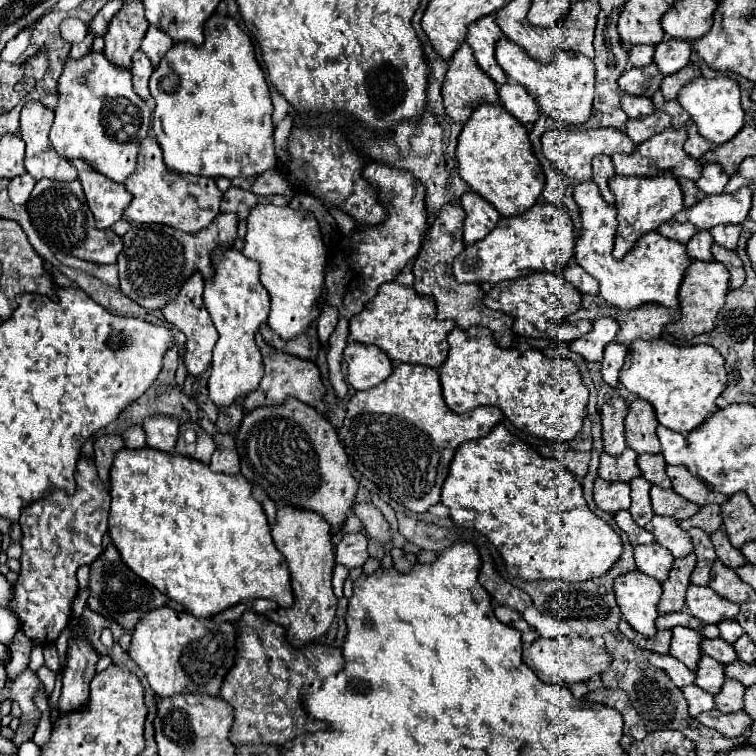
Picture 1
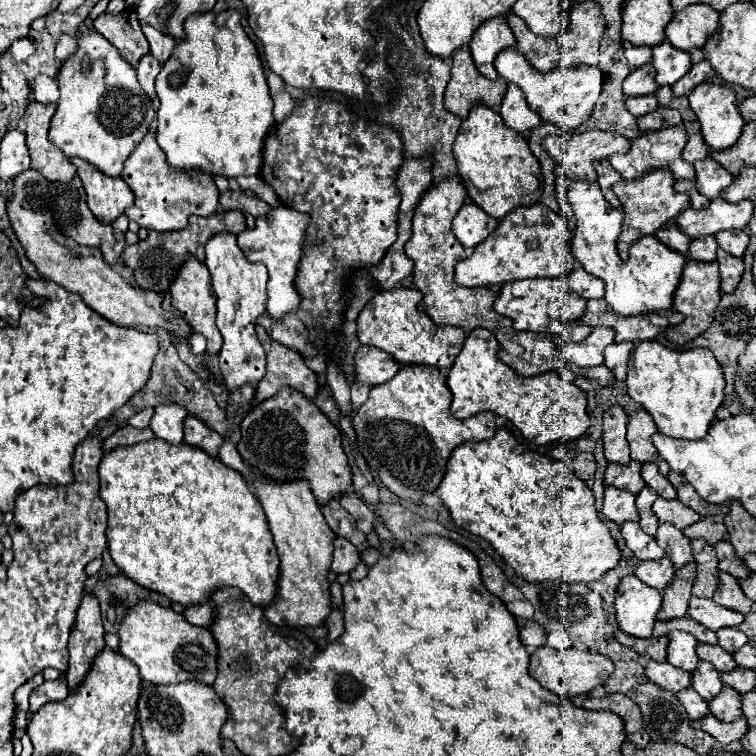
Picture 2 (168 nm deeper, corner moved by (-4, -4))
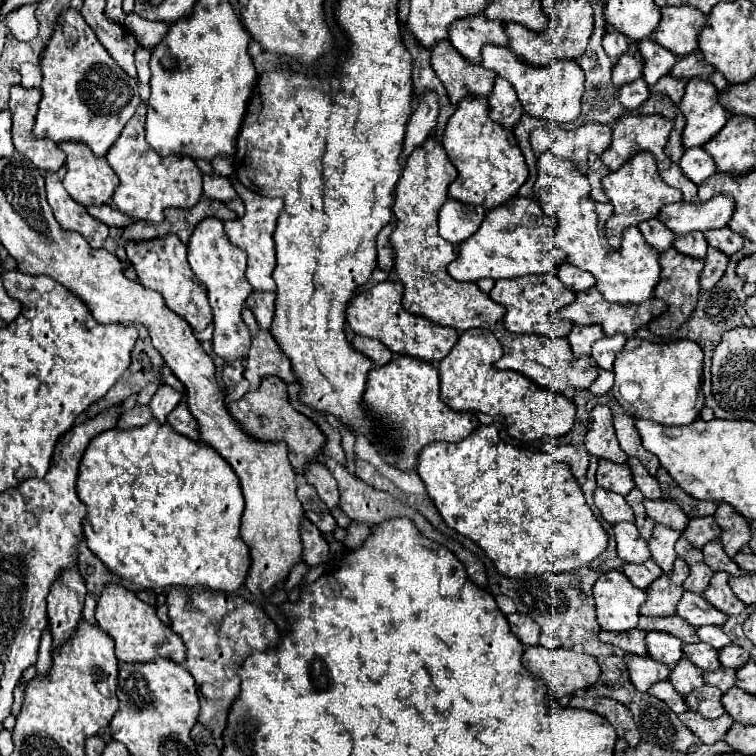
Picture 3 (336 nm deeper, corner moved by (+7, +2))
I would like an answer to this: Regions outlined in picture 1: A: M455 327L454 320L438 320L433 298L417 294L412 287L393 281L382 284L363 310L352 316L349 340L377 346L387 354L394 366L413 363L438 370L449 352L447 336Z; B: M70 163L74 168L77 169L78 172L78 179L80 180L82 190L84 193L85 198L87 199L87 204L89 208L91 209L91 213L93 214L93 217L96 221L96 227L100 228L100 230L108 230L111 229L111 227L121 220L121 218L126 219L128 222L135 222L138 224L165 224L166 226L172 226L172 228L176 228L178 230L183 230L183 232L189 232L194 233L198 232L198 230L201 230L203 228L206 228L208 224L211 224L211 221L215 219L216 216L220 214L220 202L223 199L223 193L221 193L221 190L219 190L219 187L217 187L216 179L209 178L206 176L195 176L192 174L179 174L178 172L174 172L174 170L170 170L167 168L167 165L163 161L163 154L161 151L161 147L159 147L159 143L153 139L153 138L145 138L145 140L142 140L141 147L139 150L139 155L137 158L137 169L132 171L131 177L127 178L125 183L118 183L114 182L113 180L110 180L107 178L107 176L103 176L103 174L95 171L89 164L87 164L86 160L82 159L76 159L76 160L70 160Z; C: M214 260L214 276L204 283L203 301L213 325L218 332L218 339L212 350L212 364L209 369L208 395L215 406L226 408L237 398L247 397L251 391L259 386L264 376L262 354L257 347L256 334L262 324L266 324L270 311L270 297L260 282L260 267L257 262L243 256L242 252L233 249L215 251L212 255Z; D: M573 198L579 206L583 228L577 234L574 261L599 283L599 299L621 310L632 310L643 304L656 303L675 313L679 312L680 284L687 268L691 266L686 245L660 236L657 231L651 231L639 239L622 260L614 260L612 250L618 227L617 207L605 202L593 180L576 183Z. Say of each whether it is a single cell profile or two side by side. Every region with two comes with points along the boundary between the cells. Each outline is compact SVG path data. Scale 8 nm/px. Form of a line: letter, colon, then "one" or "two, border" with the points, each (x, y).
A: one
B: two, border (124, 183), (132, 198), (123, 211), (123, 217)
C: one
D: one

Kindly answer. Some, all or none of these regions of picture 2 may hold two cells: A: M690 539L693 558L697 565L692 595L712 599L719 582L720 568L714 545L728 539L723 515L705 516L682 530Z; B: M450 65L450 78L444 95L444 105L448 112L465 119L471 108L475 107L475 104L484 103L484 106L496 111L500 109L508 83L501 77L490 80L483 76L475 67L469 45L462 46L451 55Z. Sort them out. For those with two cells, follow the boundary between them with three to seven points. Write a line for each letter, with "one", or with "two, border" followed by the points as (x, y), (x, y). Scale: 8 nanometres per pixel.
A: two, border (690, 540), (701, 537), (713, 546)
B: one

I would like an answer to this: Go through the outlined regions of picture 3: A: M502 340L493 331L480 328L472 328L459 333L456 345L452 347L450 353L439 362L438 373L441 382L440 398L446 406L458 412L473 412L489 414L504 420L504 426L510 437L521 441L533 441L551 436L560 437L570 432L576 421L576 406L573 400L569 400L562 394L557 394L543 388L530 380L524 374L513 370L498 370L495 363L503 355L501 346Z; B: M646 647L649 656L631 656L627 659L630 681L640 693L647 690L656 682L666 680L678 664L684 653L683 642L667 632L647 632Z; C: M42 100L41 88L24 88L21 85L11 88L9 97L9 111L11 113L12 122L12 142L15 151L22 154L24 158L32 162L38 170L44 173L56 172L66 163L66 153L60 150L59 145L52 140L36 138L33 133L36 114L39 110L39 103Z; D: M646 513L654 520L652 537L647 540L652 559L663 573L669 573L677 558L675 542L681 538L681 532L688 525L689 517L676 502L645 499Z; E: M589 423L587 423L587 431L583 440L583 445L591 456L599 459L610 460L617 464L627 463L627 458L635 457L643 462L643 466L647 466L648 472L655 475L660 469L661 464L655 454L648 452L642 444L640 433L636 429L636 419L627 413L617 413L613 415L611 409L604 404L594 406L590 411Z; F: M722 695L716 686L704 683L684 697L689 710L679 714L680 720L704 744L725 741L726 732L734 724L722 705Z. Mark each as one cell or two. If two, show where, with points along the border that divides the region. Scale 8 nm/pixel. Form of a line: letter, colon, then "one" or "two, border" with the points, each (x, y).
A: one
B: two, border (649, 654), (657, 661), (672, 667)
C: one
D: two, border (655, 523), (663, 523), (680, 533)
E: two, border (613, 415), (612, 424), (618, 445), (629, 456)
F: two, border (689, 709), (709, 719), (713, 719), (724, 712), (726, 713)

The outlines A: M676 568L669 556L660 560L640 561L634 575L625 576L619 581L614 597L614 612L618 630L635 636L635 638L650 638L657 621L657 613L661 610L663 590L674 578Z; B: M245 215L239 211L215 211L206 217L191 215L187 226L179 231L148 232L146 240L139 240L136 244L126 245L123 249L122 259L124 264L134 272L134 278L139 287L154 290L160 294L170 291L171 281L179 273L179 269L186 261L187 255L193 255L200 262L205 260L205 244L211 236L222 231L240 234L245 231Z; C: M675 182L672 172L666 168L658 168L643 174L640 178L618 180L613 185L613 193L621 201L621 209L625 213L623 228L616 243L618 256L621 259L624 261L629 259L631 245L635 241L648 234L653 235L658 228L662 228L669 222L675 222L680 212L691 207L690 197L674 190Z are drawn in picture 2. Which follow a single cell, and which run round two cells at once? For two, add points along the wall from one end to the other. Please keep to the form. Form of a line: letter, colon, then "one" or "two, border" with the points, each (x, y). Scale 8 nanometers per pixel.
A: two, border (634, 575), (648, 585), (662, 592)
B: one
C: one

